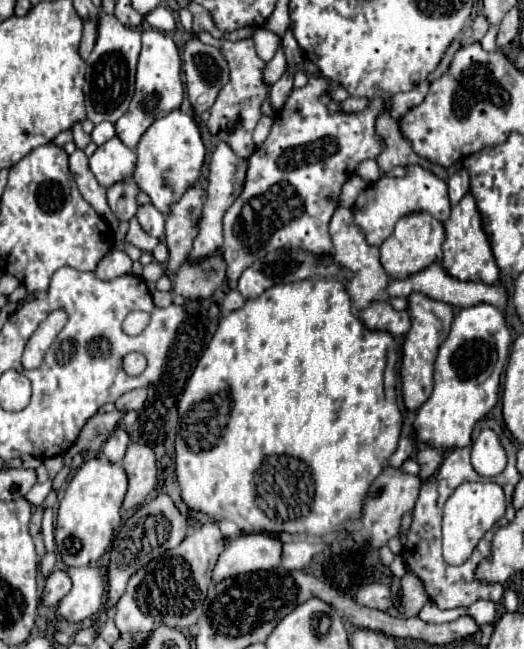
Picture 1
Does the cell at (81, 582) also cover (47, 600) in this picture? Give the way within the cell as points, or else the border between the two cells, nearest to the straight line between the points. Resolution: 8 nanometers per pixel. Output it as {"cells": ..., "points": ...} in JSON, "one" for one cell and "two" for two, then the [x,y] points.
{"cells":"two","points":[[58,605],[58,602],[72,589],[72,581],[66,569]]}

